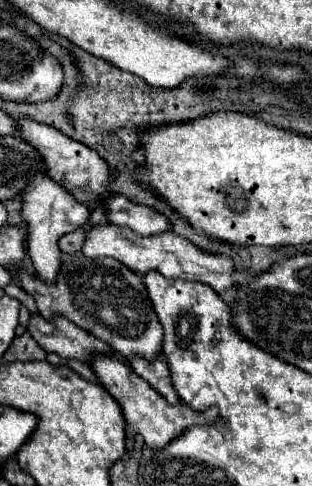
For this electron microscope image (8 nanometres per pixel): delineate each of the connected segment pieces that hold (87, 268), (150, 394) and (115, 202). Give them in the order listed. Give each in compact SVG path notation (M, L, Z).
M76 253L62 263L60 277L54 285L30 277L26 271L20 273L20 285L34 297L44 319L52 321L56 315L62 315L108 343L126 359L134 359L134 355L142 359L156 359L162 353L164 331L154 315L146 285L138 273L130 271L112 257L88 259L82 253Z
M96 355L94 363L92 363L92 369L98 375L98 379L102 381L102 385L106 387L106 391L120 403L120 407L124 411L124 417L126 417L126 449L128 449L128 452L132 452L134 449L136 434L144 437L148 447L164 449L174 439L178 439L182 433L186 433L188 427L212 425L216 417L219 417L217 407L199 412L192 407L188 407L186 403L170 405L162 395L158 395L158 391L154 391L154 387L150 387L150 383L146 383L142 377L134 375L130 371L130 367L126 363L122 363L122 359L108 357L108 355Z
M112 195L104 205L108 207L108 219L112 225L128 227L142 237L172 231L172 223L164 215L158 215L158 211L146 205L132 203L124 195Z

